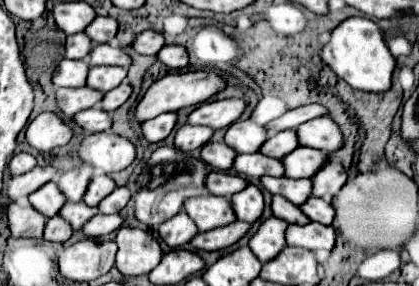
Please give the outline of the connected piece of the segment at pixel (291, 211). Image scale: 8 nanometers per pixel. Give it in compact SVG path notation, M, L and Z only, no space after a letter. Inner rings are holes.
M273 195L271 209L273 209L275 217L279 217L279 219L283 219L287 223L297 223L297 225L307 225L309 223L309 217L303 215L303 211L299 211L297 205L293 205L291 201L287 201L281 195Z

